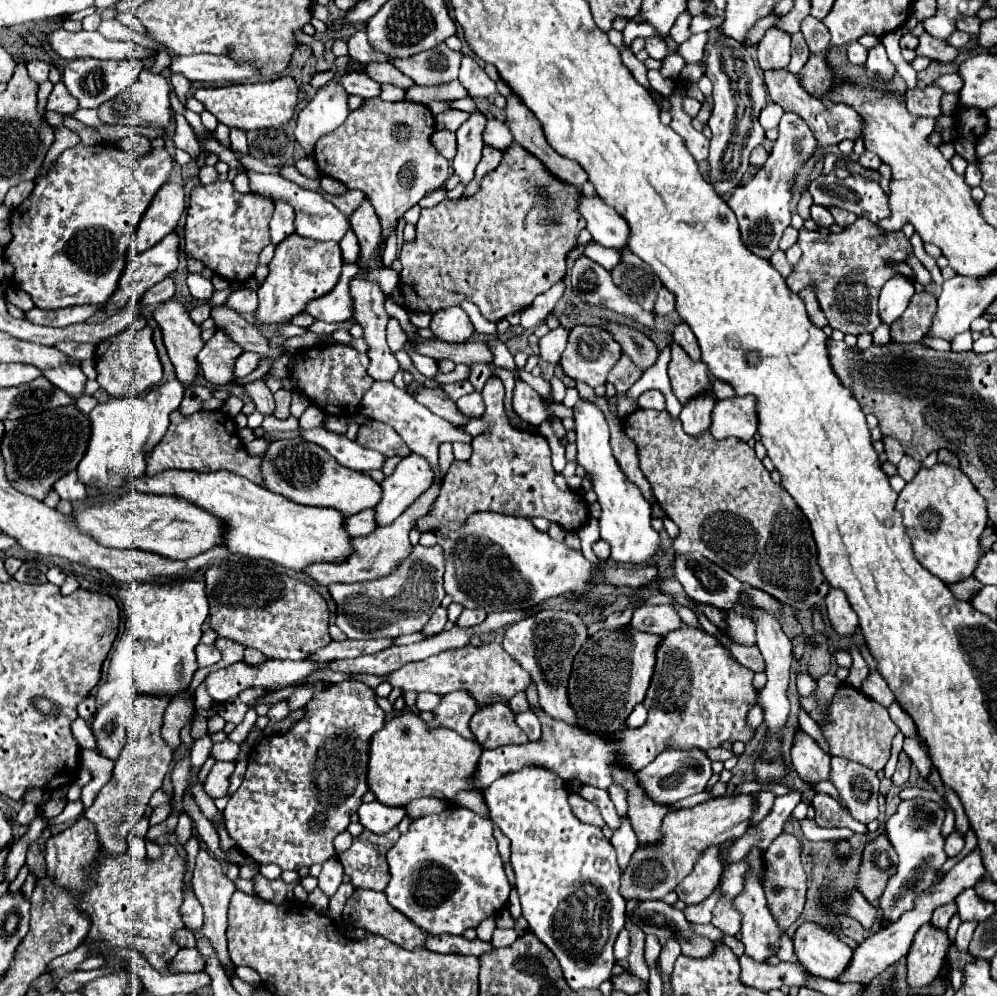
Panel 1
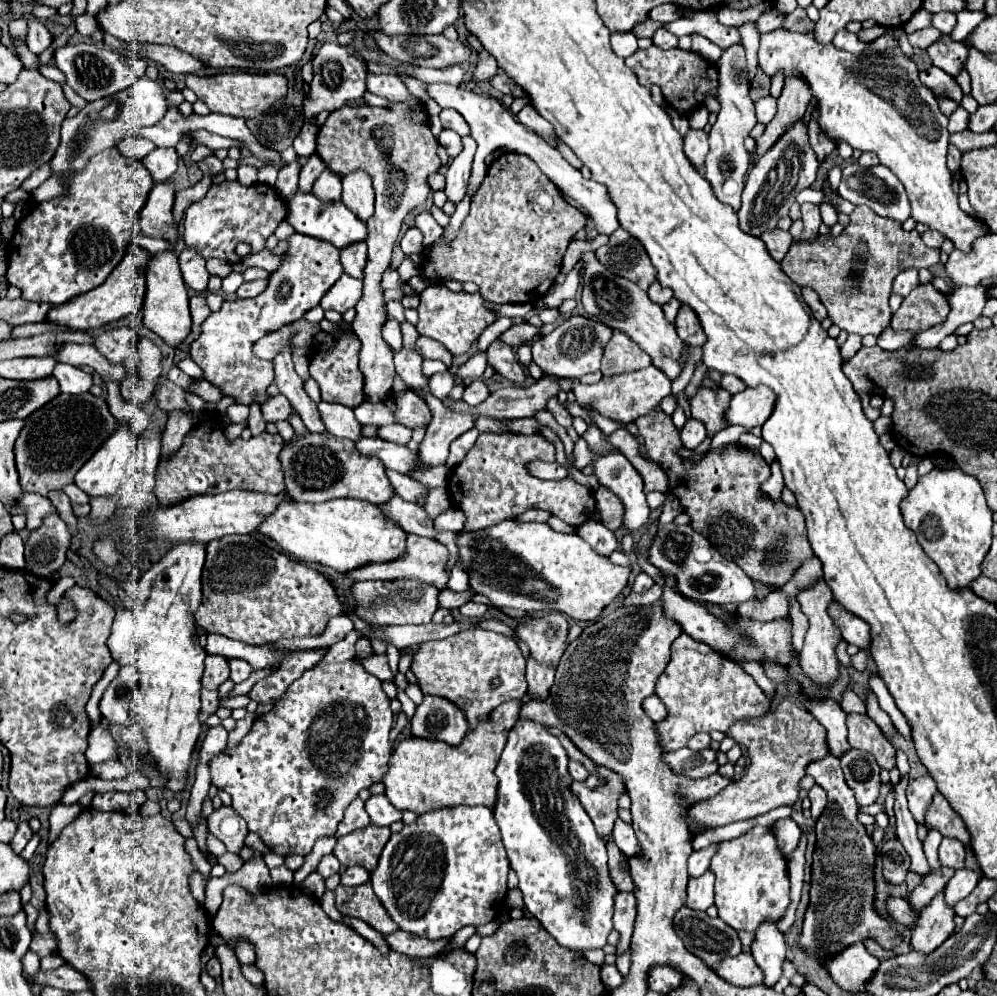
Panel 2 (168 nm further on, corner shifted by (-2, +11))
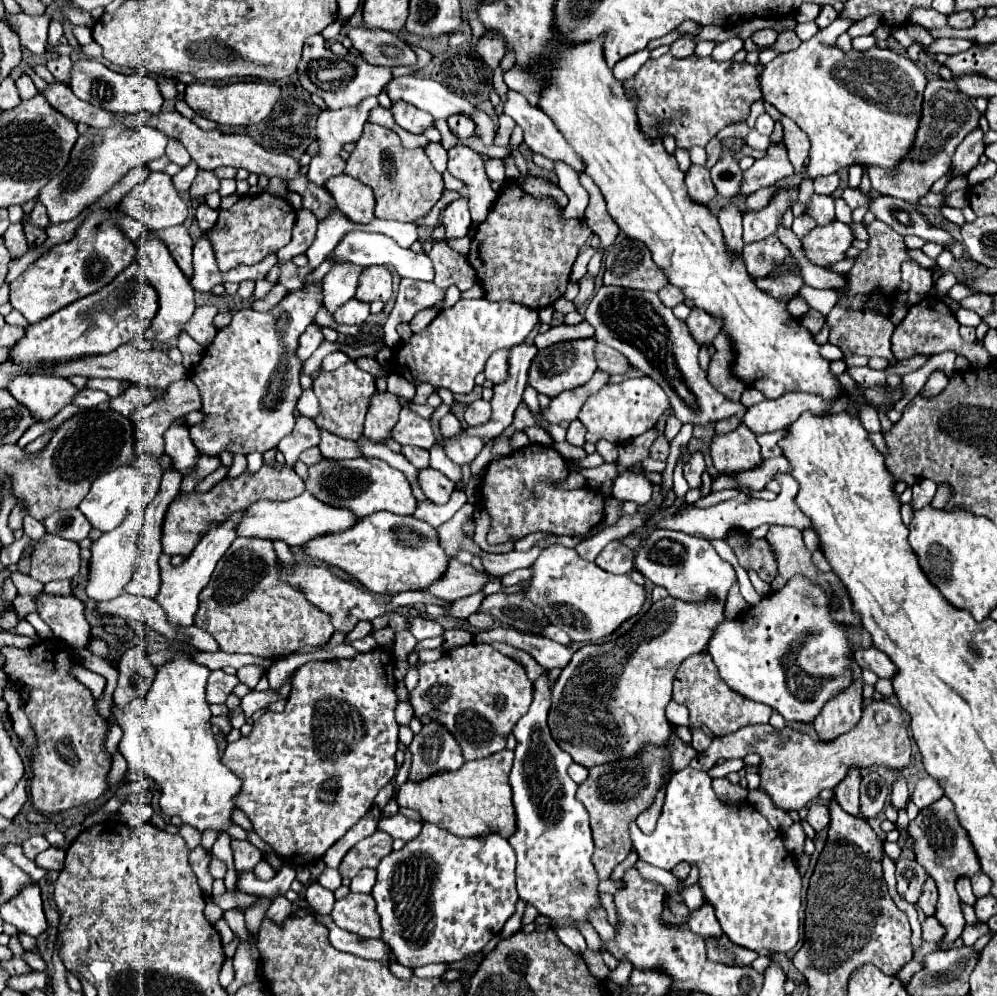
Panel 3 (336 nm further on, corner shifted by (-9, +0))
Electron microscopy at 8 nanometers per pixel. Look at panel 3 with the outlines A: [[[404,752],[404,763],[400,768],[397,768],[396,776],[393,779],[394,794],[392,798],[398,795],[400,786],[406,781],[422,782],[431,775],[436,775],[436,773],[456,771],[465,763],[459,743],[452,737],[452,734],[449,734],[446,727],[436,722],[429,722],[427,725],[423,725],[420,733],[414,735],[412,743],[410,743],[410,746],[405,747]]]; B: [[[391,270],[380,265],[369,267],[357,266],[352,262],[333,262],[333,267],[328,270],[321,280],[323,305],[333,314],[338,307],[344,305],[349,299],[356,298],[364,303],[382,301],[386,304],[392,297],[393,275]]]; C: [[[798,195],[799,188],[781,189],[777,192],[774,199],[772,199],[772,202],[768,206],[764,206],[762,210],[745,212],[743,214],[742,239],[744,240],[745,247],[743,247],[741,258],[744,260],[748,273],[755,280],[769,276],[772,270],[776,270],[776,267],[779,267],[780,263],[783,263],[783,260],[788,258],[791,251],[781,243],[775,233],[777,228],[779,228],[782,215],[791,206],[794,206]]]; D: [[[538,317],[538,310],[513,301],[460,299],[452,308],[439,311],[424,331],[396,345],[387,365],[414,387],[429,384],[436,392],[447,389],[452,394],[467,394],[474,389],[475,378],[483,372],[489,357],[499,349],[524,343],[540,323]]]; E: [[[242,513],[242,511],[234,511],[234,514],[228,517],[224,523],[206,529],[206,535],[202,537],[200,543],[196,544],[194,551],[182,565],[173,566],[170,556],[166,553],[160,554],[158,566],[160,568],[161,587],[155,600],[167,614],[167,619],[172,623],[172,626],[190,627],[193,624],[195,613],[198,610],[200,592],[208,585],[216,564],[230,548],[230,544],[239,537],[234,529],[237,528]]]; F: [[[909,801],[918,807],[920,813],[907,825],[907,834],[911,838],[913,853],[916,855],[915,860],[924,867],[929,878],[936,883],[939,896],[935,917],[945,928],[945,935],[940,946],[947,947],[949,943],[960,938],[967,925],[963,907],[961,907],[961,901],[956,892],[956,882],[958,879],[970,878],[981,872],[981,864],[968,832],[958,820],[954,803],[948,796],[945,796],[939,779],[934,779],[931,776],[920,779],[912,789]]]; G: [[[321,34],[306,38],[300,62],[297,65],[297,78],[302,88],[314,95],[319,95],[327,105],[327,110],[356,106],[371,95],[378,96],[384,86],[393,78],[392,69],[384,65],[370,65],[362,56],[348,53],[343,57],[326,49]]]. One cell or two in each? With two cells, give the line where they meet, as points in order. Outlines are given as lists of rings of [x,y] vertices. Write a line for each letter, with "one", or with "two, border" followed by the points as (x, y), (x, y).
A: two, border (408, 747), (411, 755), (409, 771), (407, 773), (408, 780)
B: two, border (364, 268), (359, 274), (355, 297)
C: two, border (774, 234), (759, 240), (745, 244)
D: one
E: one
F: two, border (944, 796), (940, 796), (930, 805), (920, 810)
G: one

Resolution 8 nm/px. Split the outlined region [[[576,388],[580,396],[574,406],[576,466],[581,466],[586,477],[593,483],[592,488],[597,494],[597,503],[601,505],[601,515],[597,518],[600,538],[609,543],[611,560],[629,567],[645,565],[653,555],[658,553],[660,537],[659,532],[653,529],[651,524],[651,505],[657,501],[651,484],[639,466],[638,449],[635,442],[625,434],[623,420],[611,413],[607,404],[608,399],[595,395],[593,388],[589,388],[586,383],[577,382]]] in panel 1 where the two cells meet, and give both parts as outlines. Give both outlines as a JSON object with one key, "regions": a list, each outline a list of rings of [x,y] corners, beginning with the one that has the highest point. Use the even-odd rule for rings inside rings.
{"regions":[[[[577,382],[576,388],[580,399],[594,402],[601,409],[607,421],[607,426],[610,429],[610,447],[613,456],[615,456],[617,462],[622,466],[625,476],[639,487],[643,497],[645,497],[650,505],[657,503],[651,484],[649,484],[639,466],[639,455],[635,442],[625,434],[623,420],[611,413],[611,409],[609,409],[609,405],[607,404],[608,399],[595,395],[593,388],[589,388],[586,383]]],[[[579,398],[574,411],[576,466],[581,466],[586,477],[593,483],[597,503],[601,505],[601,515],[597,518],[600,538],[609,543],[611,560],[629,567],[645,565],[658,553],[660,545],[659,532],[651,524],[651,505],[639,487],[625,476],[622,466],[613,456],[610,429],[601,409],[594,402]]]]}

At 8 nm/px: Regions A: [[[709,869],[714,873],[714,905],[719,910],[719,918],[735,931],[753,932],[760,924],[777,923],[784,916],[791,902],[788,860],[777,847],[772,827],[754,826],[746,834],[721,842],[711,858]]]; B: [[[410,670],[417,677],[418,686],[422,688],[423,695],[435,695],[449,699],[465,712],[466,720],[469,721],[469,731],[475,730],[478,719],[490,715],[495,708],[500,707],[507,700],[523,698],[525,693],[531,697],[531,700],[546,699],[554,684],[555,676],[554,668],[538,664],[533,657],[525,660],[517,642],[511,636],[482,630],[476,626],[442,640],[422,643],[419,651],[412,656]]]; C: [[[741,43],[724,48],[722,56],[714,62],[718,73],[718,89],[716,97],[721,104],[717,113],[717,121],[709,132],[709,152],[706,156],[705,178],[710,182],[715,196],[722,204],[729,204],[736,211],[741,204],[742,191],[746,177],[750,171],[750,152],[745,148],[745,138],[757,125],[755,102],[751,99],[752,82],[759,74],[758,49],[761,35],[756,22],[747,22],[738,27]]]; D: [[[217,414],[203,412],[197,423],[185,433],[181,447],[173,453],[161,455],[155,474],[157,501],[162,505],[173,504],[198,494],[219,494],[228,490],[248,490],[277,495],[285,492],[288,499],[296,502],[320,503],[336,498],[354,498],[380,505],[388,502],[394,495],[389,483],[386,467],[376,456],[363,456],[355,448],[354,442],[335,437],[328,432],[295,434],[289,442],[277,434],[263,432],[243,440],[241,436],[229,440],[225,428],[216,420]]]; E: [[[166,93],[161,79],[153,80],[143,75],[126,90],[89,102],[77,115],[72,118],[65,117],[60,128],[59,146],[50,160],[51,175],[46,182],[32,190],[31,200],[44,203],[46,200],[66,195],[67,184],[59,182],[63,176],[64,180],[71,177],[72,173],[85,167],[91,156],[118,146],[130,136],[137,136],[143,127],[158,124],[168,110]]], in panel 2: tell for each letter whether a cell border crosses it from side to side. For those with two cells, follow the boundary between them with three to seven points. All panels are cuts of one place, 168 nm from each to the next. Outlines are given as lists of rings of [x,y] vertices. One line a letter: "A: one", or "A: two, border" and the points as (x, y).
A: one
B: two, border (526, 660), (525, 679), (527, 692)
C: two, border (741, 42), (745, 51), (746, 71), (751, 82)
D: two, border (284, 443), (277, 459), (283, 472), (285, 491)
E: one

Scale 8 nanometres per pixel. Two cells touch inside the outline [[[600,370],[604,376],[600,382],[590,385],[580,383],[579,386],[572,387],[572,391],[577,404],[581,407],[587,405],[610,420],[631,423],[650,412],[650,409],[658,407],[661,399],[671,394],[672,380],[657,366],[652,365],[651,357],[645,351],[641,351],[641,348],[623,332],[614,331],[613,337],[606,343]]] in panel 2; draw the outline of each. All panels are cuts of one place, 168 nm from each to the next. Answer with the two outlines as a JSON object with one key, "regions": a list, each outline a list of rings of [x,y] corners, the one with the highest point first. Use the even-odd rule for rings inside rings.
{"regions":[[[[614,331],[606,343],[600,366],[603,376],[616,376],[651,366],[651,357],[623,332]]],[[[655,365],[647,366],[635,372],[617,374],[616,376],[604,376],[596,384],[582,384],[572,387],[576,403],[581,407],[587,405],[590,409],[610,418],[610,420],[631,423],[639,416],[656,408],[661,399],[671,394],[672,380]]]]}

